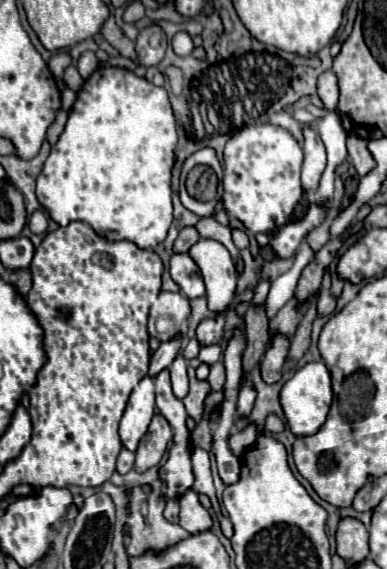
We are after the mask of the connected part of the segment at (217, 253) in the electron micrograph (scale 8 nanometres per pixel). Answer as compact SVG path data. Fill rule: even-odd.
M201 238L195 246L191 246L189 256L193 256L193 260L197 260L197 266L201 268L207 286L209 308L223 312L233 300L237 284L237 272L229 250L217 240Z

